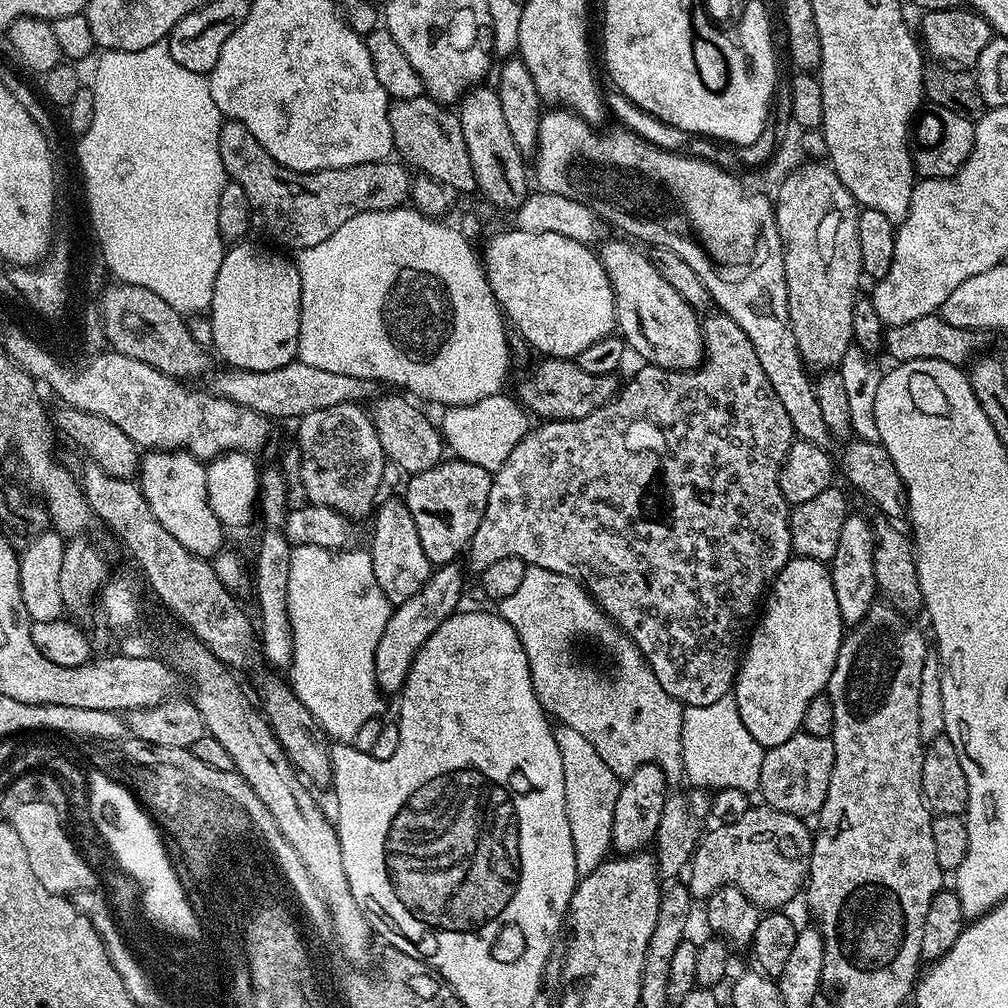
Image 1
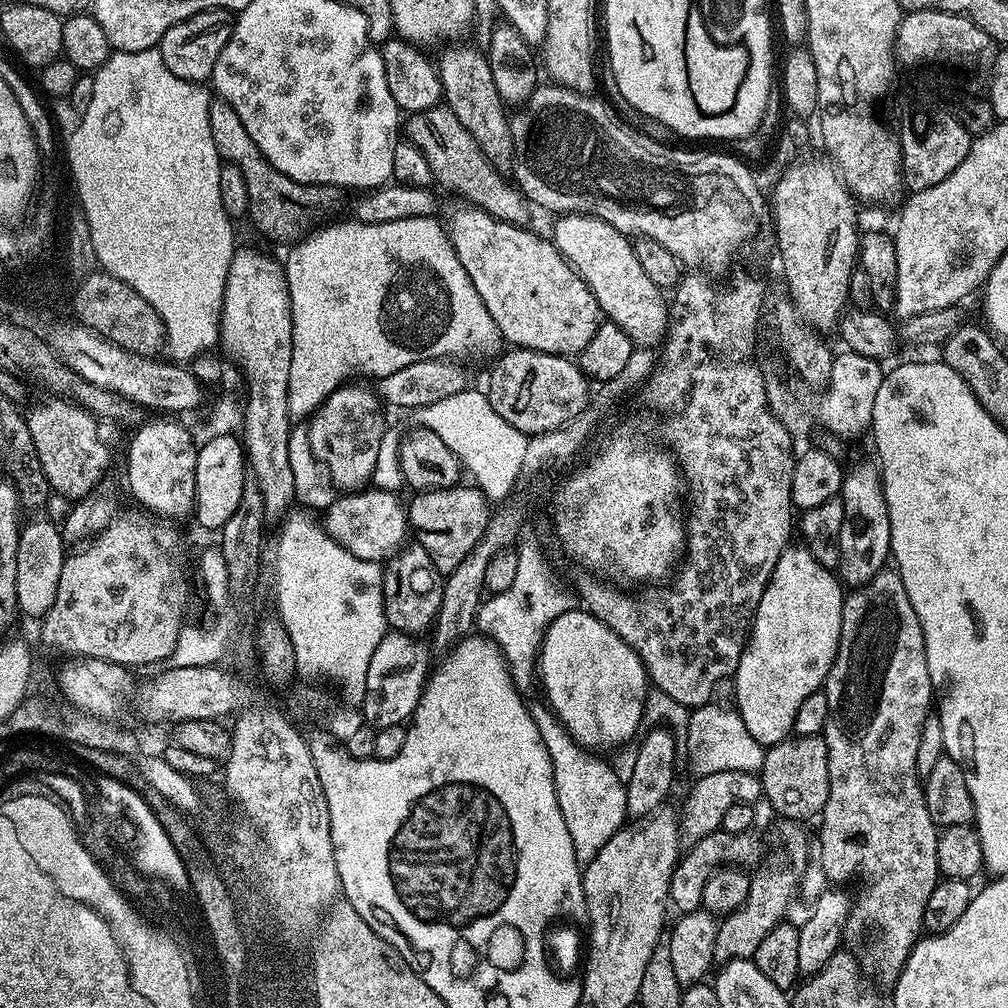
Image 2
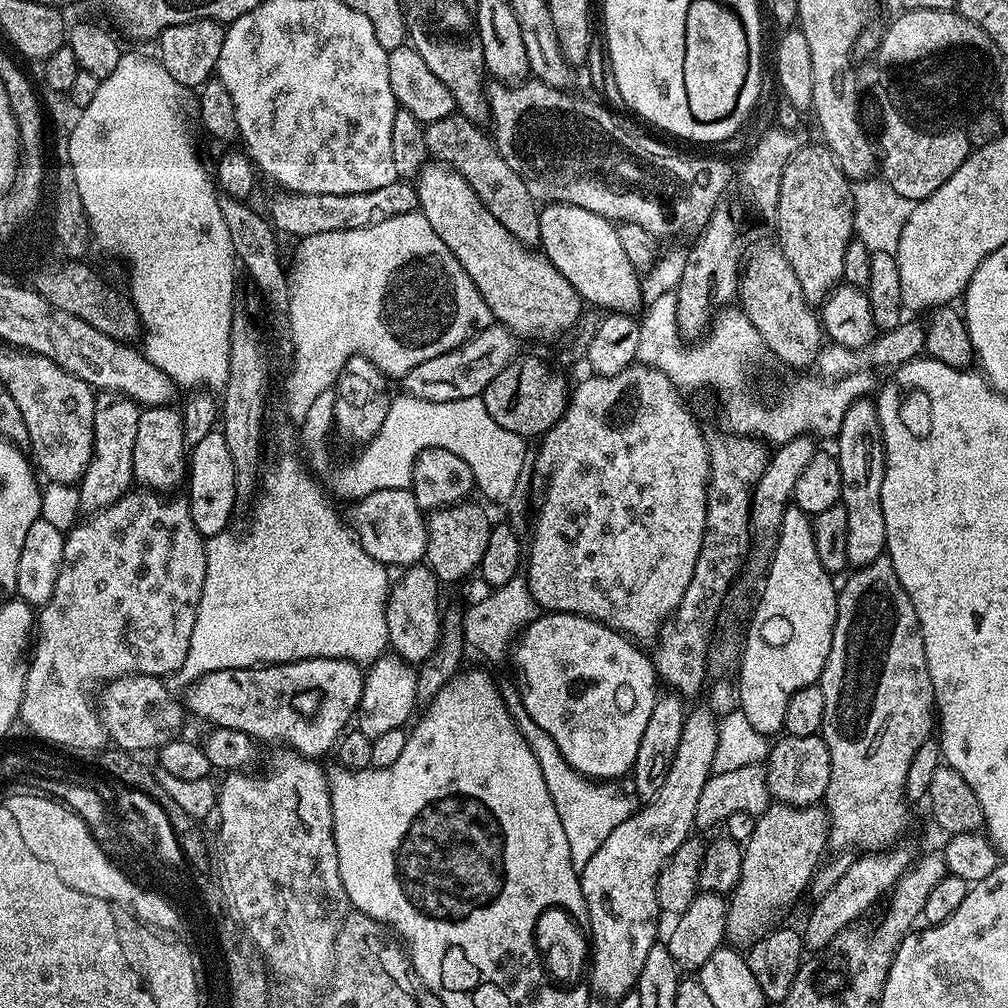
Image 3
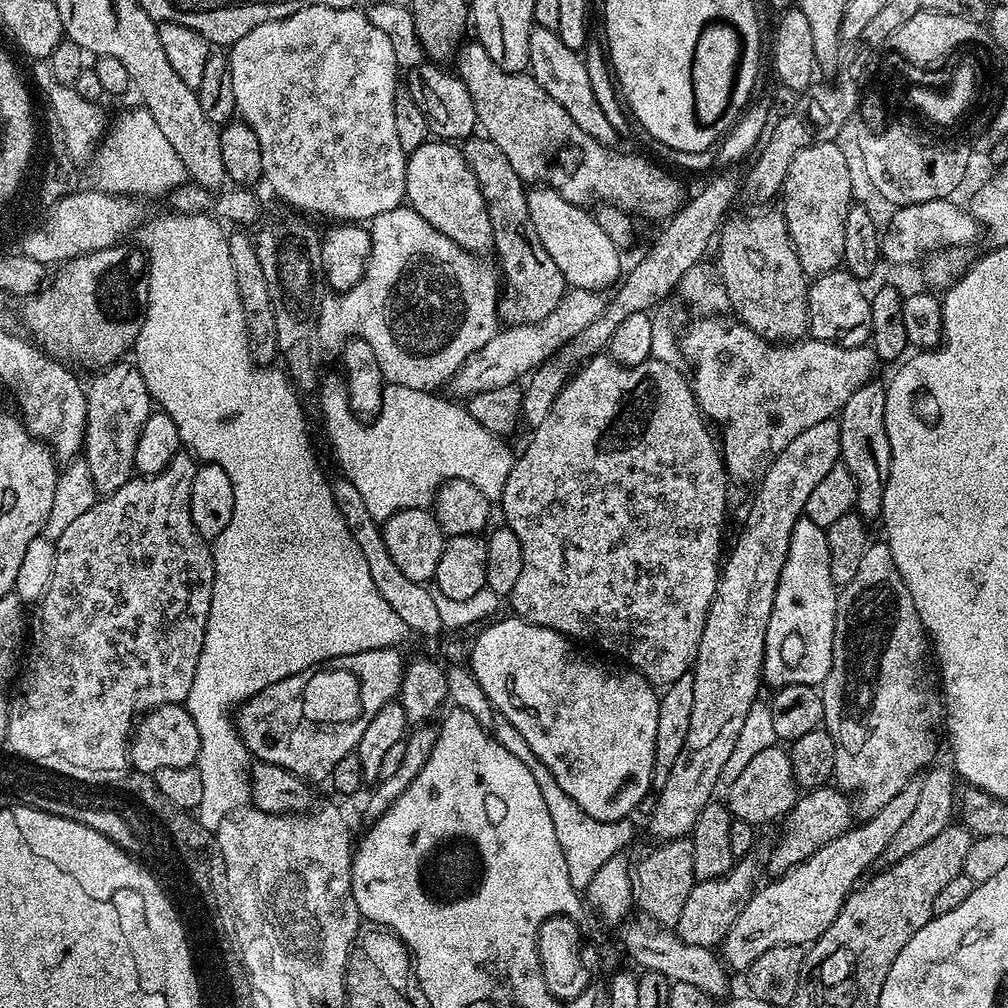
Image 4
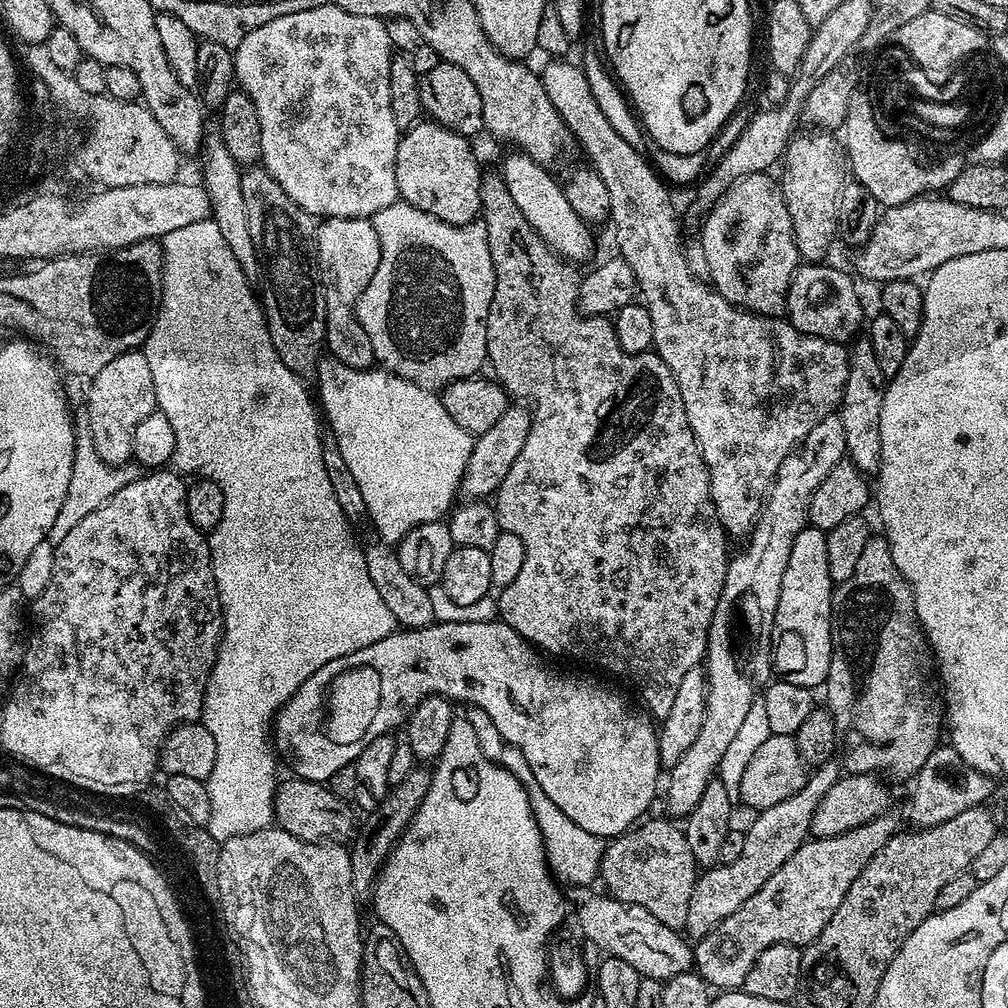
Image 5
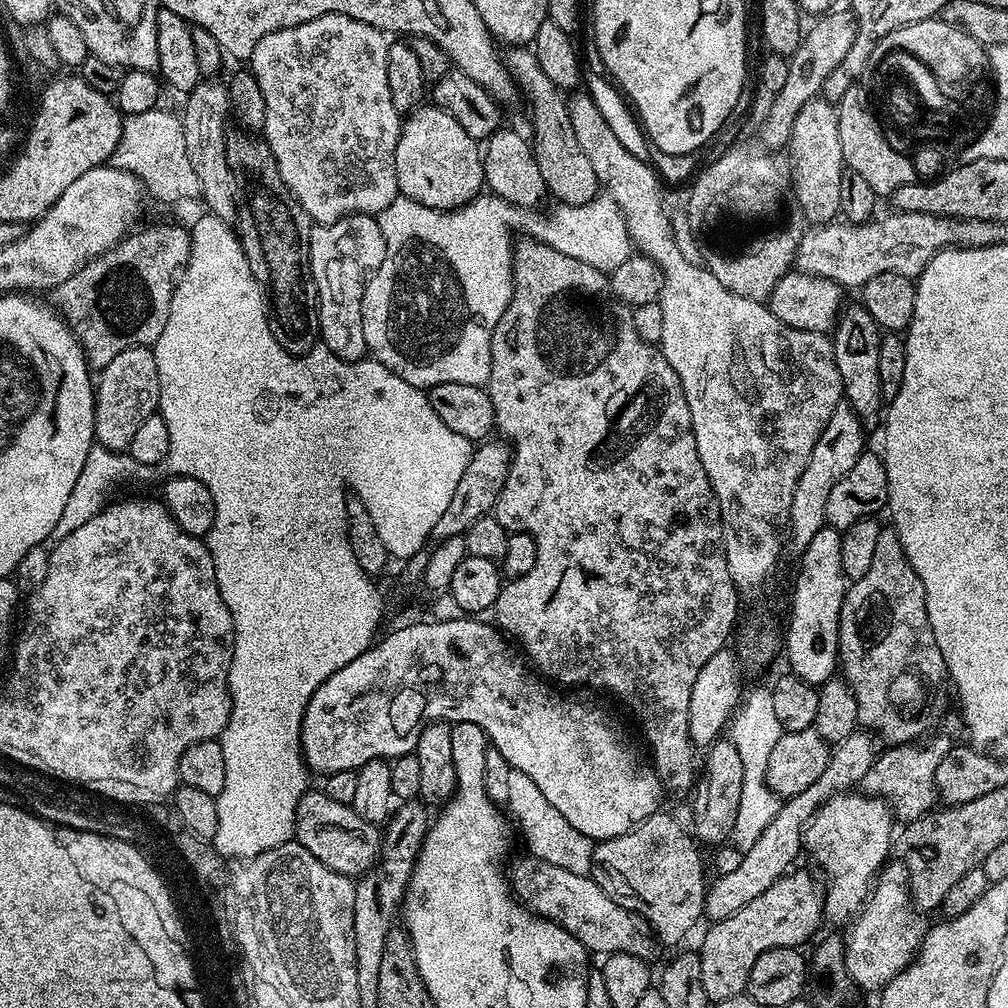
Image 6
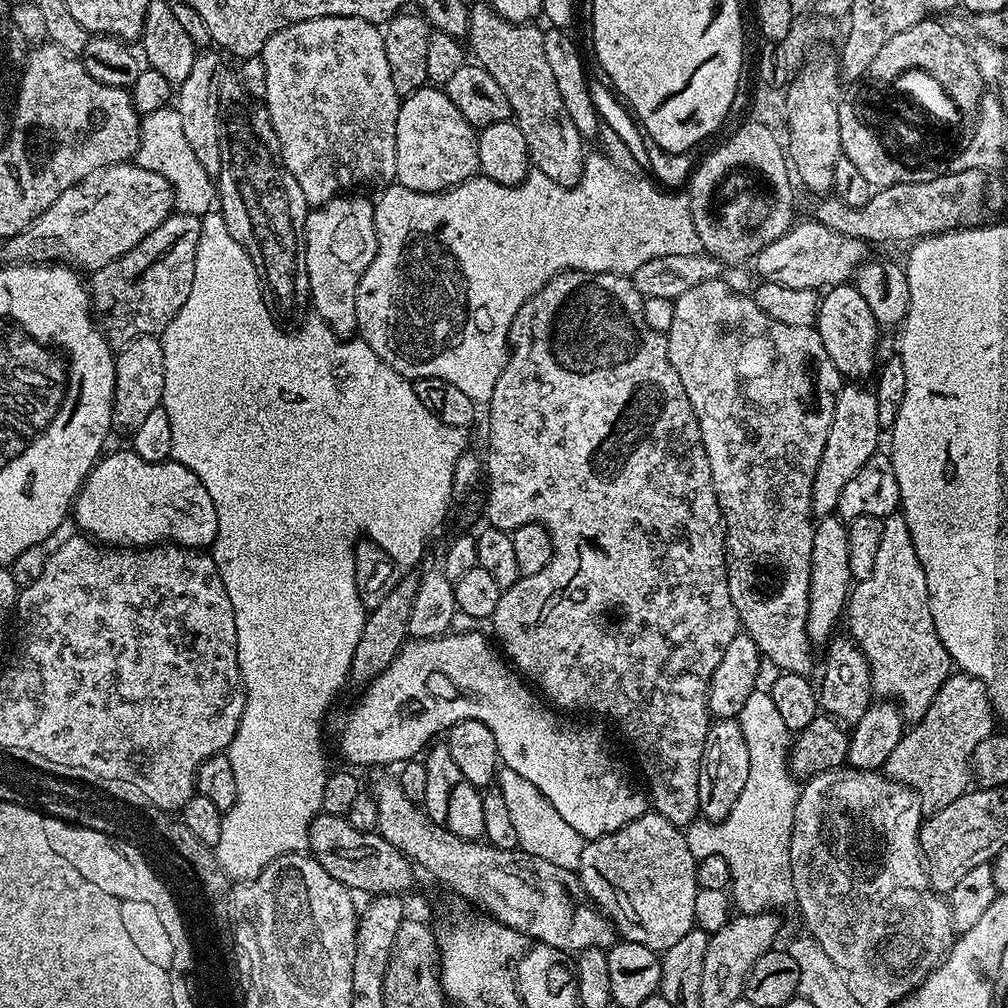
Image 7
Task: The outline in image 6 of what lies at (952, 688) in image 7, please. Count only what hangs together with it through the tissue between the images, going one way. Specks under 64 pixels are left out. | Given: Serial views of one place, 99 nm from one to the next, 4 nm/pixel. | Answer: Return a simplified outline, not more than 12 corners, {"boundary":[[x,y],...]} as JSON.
{"boundary":[[935,736],[885,747],[859,787],[912,822],[931,813],[938,762]]}

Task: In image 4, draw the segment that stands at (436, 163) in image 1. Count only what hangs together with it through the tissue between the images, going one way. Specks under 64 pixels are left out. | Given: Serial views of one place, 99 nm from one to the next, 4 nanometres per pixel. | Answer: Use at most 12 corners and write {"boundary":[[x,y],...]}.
{"boundary":[[480,134],[464,161],[490,214],[512,291],[508,326],[536,324],[564,299],[564,276],[530,222],[526,185]]}

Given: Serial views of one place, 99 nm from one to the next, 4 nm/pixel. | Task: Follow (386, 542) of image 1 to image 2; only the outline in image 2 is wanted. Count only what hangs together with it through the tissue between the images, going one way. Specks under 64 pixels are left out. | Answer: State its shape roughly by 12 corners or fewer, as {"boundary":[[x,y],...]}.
{"boundary":[[418,543],[383,565],[384,617],[431,625],[445,577]]}

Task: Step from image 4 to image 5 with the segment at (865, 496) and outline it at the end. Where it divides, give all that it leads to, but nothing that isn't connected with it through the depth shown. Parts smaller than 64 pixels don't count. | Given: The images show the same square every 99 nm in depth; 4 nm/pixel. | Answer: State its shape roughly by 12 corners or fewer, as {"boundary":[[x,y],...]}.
{"boundary":[[867,338],[851,345],[838,409],[847,459],[880,471],[886,377]]}

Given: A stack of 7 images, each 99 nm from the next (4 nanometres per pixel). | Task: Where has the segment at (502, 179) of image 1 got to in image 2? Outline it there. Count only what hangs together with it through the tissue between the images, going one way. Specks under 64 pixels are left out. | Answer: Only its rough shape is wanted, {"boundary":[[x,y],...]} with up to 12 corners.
{"boundary":[[481,49],[438,62],[443,103],[501,174],[512,125]]}

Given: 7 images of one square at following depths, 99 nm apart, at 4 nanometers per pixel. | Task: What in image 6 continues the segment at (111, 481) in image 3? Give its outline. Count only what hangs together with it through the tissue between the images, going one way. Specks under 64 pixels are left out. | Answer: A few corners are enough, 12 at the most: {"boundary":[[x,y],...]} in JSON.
{"boundary":[[151,347],[127,348],[99,369],[95,443],[128,449],[157,415]]}

